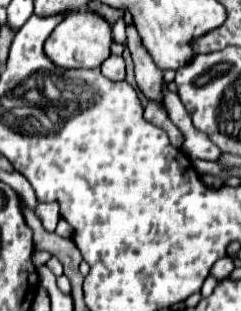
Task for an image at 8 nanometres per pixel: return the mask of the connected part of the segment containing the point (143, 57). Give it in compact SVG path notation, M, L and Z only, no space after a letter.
M126 28L126 44L130 48L134 66L136 66L136 82L142 88L142 92L146 94L146 98L154 98L154 100L162 100L162 70L154 64L154 60L150 58L150 54L146 52L146 48L142 46L138 32L134 28Z

